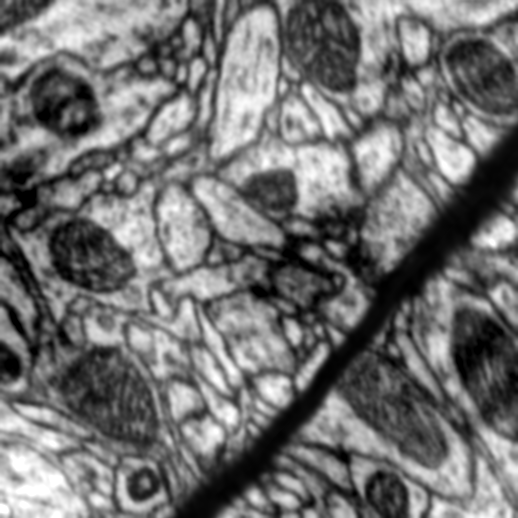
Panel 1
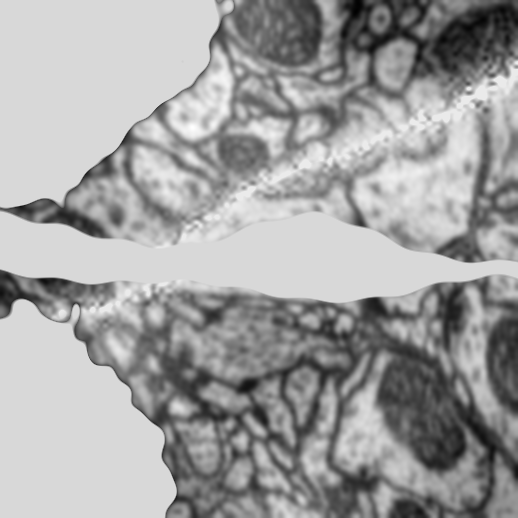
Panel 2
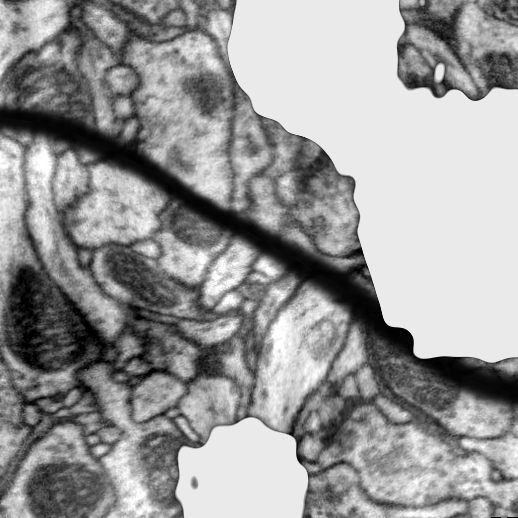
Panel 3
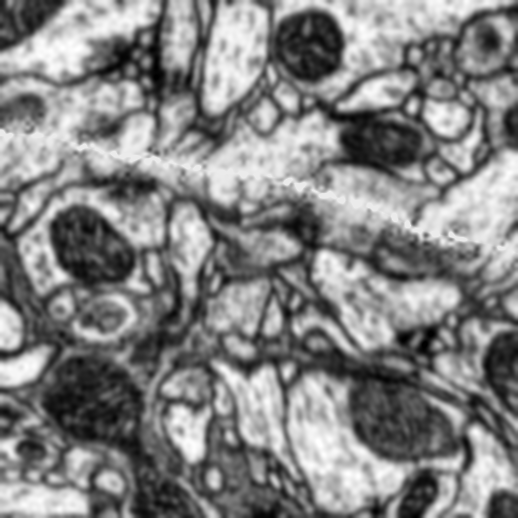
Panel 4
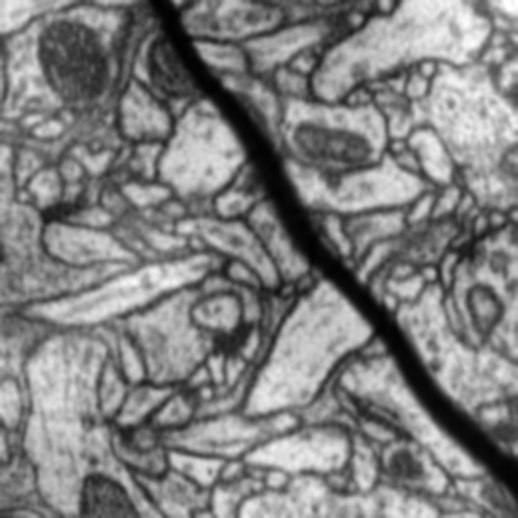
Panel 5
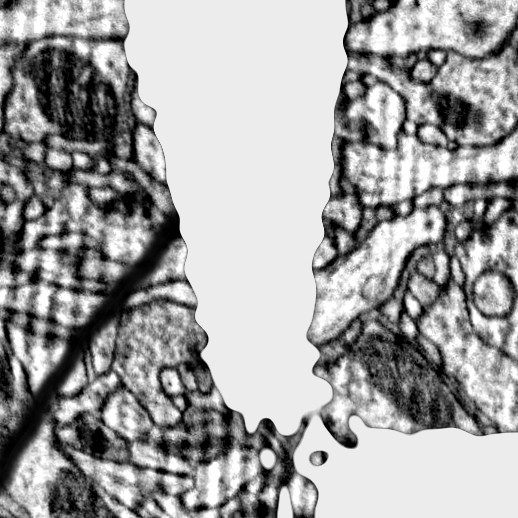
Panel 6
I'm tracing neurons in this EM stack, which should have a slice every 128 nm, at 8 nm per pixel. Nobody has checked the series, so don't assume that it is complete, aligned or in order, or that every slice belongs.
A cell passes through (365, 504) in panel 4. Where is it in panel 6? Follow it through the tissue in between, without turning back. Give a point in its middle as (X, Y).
(387, 397)

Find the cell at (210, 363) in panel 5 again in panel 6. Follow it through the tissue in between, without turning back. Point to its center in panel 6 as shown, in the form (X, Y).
(187, 375)

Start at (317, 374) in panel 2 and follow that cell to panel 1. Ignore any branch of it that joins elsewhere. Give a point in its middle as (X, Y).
(279, 390)

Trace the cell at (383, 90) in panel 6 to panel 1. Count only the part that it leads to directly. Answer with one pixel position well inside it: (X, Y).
(454, 158)

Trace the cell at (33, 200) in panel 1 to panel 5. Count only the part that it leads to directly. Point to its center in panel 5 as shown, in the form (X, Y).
(50, 129)

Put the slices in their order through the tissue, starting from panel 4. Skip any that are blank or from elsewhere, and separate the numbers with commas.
4, 1, 2, 3, 6, 5

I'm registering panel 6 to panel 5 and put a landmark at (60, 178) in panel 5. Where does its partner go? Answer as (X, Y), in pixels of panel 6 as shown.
(70, 198)

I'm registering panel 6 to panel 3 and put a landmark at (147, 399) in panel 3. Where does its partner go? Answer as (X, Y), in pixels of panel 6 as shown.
(395, 104)

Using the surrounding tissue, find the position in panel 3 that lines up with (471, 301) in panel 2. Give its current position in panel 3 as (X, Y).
(340, 457)

